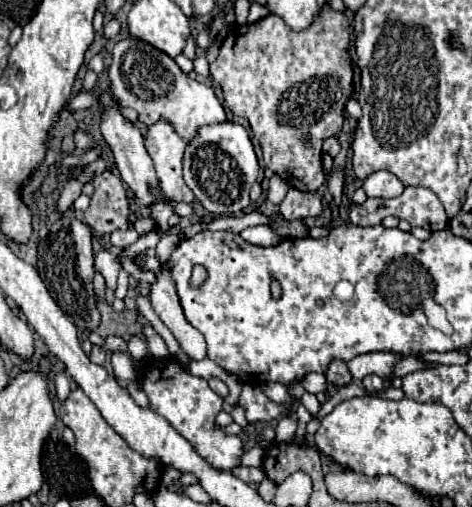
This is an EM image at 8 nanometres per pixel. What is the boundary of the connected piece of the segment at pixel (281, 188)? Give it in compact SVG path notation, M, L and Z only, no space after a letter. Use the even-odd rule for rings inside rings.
M272 175L270 181L268 181L268 191L266 191L266 199L270 203L280 203L284 199L288 191L288 185L278 177L278 175Z

